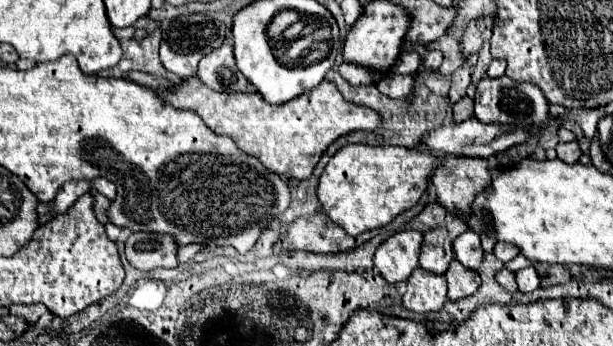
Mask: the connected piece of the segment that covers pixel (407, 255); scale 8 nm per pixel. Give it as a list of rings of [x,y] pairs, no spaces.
[[[404,231],[388,237],[374,253],[374,267],[388,283],[406,281],[418,267],[422,251],[422,231]]]

